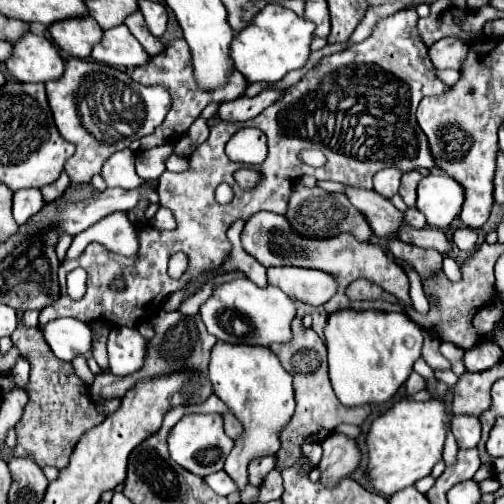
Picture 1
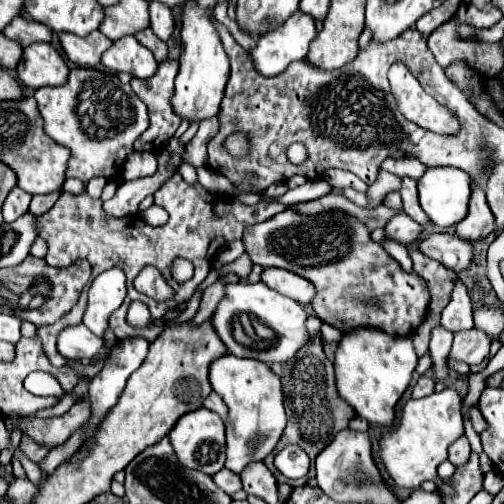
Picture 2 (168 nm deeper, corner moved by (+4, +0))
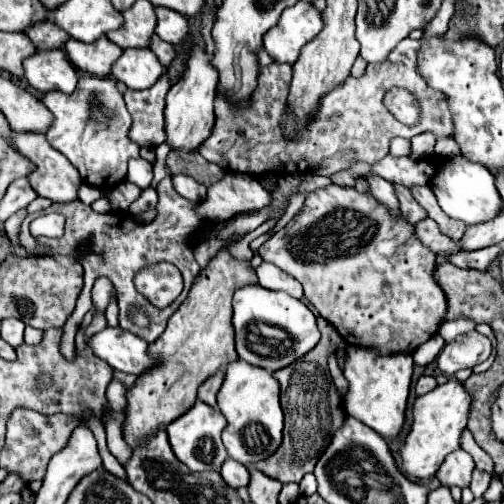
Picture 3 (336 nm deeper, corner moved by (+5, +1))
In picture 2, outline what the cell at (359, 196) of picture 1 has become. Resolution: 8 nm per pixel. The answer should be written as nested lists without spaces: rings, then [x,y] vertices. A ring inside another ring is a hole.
[[[405,212],[389,218],[389,222],[385,224],[385,236],[391,240],[397,240],[401,244],[413,244],[423,238],[421,226],[415,224]]]

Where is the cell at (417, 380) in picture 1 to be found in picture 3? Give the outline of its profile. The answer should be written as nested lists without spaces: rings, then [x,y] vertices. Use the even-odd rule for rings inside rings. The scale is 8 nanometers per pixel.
[[[422,375],[422,377],[418,379],[418,383],[416,383],[416,395],[424,395],[424,393],[432,391],[436,385],[438,385],[438,383],[436,383],[434,377],[430,377],[430,375]]]

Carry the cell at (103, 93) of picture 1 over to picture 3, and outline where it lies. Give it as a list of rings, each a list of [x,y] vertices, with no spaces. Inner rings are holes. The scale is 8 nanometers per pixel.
[[[82,75],[74,93],[50,91],[44,95],[42,103],[54,113],[54,123],[46,139],[80,171],[86,185],[112,191],[126,179],[126,165],[132,157],[140,157],[140,147],[128,137],[132,119],[114,79]]]

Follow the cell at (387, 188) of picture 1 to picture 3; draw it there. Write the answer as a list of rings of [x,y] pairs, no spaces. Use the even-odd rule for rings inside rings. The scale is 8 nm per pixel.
[[[422,133],[412,139],[412,155],[414,159],[422,159],[426,155],[434,155],[434,143],[436,135],[434,133]]]

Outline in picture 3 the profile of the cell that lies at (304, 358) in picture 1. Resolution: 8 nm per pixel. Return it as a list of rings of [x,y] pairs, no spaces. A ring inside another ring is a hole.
[[[318,317],[318,327],[322,331],[322,339],[314,351],[306,353],[298,363],[292,363],[286,369],[278,369],[274,377],[280,383],[280,401],[284,411],[284,441],[278,447],[278,451],[258,463],[252,463],[250,467],[262,471],[264,475],[280,481],[280,483],[300,483],[306,473],[314,471],[314,465],[330,445],[330,439],[338,427],[344,423],[344,405],[342,397],[336,391],[330,371],[328,371],[328,355],[338,351],[340,347],[346,347],[346,341],[334,331],[334,327]]]

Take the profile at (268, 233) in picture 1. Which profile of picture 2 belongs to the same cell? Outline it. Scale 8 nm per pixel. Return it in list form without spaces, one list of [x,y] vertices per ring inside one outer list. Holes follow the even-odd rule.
[[[285,210],[265,222],[247,226],[241,240],[253,264],[259,264],[263,268],[271,268],[271,266],[285,268],[311,280],[317,288],[317,296],[311,302],[313,310],[323,322],[339,328],[341,332],[347,332],[357,326],[373,326],[373,328],[383,328],[389,334],[407,336],[413,334],[415,328],[425,318],[425,310],[431,300],[425,282],[417,274],[407,274],[377,242],[371,240],[367,228],[363,228],[363,224],[359,224],[359,220],[355,220],[353,216],[343,216],[343,212],[301,216],[293,210]],[[369,298],[379,300],[381,306],[367,306],[365,300]]]

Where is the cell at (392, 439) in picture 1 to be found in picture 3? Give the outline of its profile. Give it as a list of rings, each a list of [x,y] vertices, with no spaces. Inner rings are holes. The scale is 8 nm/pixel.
[[[448,379],[444,385],[438,385],[430,393],[416,399],[414,423],[400,449],[402,469],[412,479],[428,479],[442,465],[444,457],[460,449],[460,435],[466,429],[472,409],[472,395],[456,379]]]

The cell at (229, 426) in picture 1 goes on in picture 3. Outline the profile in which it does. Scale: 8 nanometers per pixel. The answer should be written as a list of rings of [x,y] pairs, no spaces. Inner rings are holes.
[[[216,371],[214,375],[210,375],[210,377],[198,387],[198,399],[202,399],[204,403],[208,403],[210,407],[216,407],[216,393],[218,393],[222,381],[224,381],[224,371]]]

